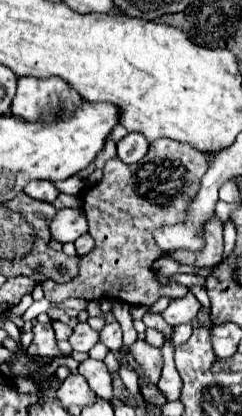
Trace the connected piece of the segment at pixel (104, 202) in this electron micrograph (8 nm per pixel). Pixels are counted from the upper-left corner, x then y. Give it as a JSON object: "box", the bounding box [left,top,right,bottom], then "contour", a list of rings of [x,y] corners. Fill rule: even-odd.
{"box":[44,139,208,305],"contour":[[[172,139],[152,141],[146,157],[136,165],[124,165],[118,159],[110,159],[104,167],[102,181],[84,193],[88,233],[96,241],[96,247],[92,253],[80,257],[80,273],[74,281],[66,285],[44,281],[44,297],[54,303],[70,297],[104,297],[122,299],[130,305],[154,305],[160,297],[184,297],[188,293],[186,286],[178,285],[172,279],[166,287],[156,283],[152,263],[164,253],[158,249],[152,233],[158,227],[184,221],[186,207],[198,193],[206,169],[208,161],[200,151]]]}

